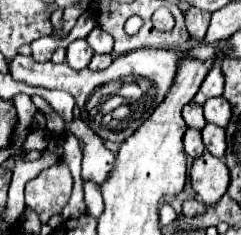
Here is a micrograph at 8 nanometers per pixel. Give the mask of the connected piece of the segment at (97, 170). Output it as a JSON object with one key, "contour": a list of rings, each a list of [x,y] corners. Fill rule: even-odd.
{"contour":[[[74,118],[68,130],[84,142],[84,160],[82,160],[82,178],[102,184],[110,170],[114,168],[114,154],[104,146],[102,138],[96,136],[82,120]]]}

